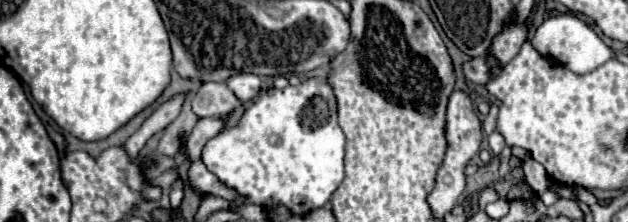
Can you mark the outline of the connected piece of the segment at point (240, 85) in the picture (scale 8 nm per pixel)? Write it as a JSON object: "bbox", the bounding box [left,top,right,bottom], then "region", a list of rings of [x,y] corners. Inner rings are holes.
{"bbox":[226,74,262,102],"region":[[[238,74],[238,76],[230,78],[226,84],[240,102],[250,102],[258,96],[262,80],[256,74]]]}

